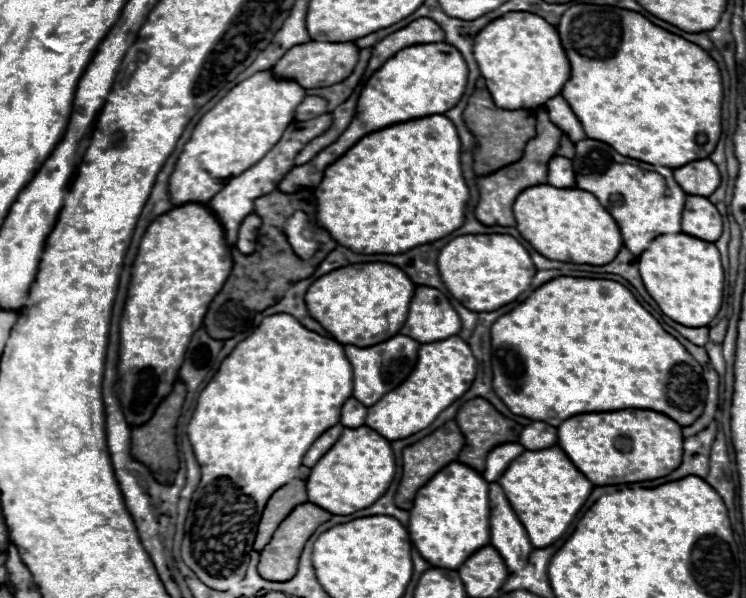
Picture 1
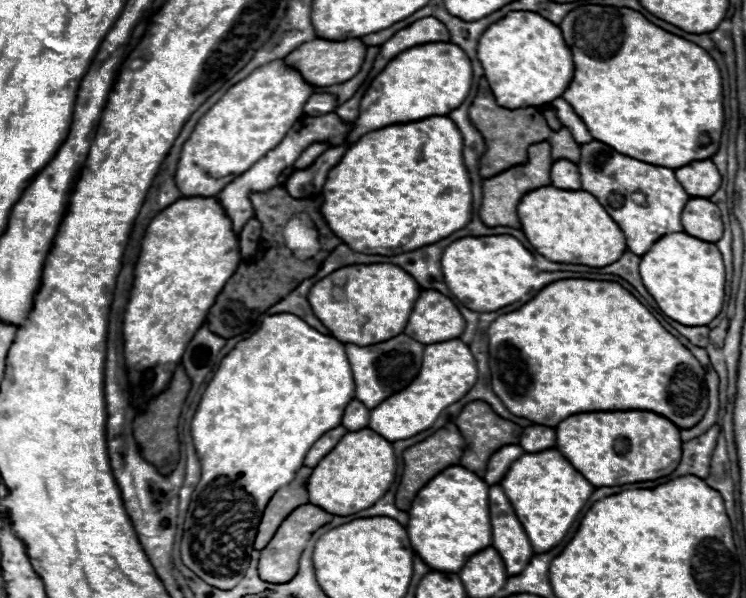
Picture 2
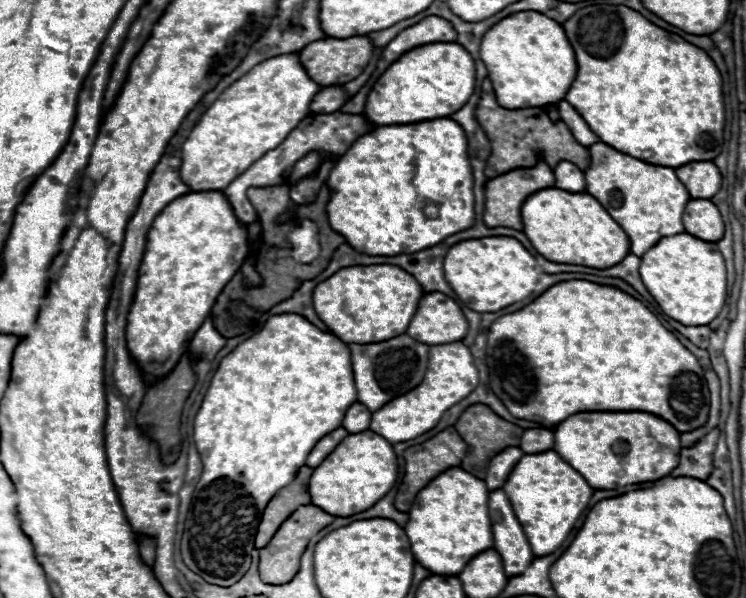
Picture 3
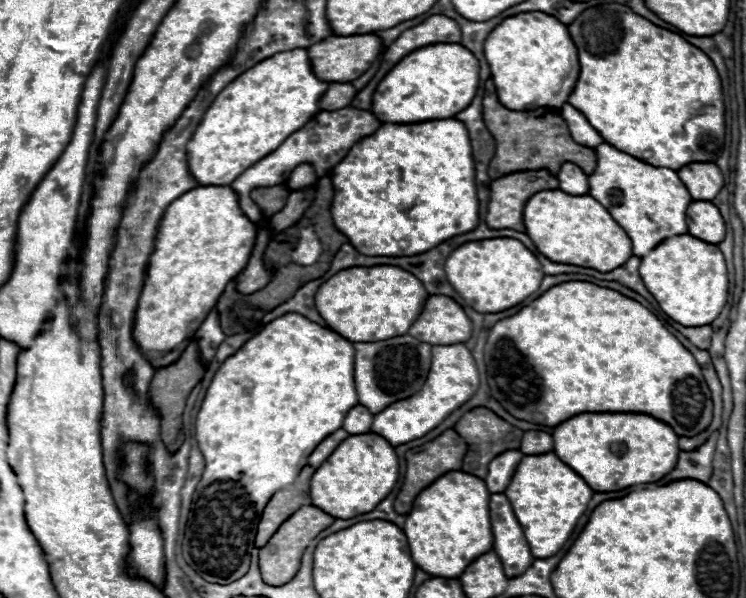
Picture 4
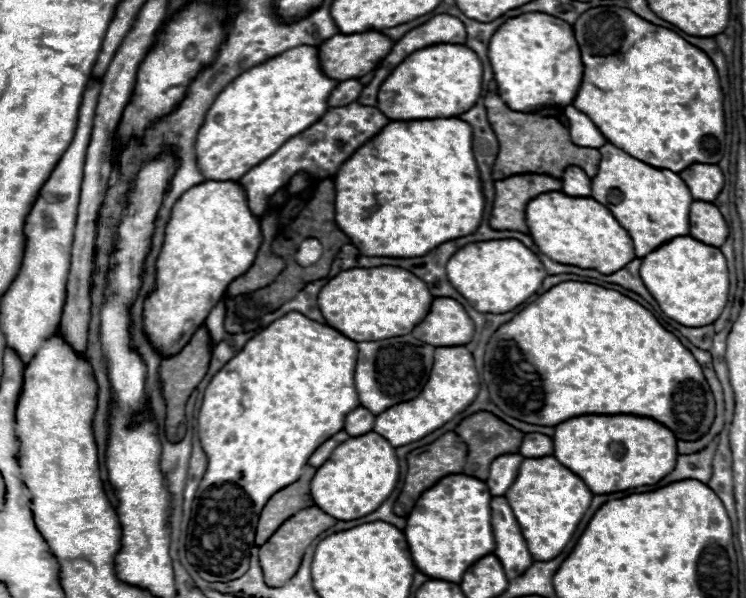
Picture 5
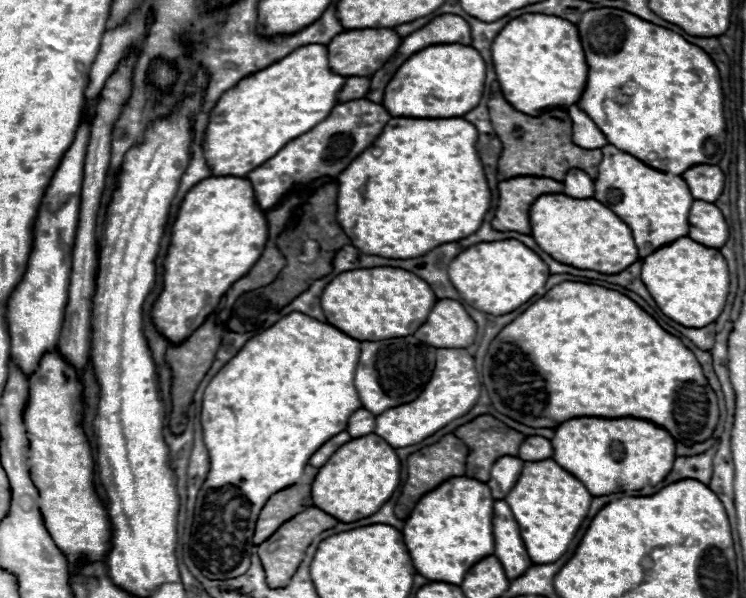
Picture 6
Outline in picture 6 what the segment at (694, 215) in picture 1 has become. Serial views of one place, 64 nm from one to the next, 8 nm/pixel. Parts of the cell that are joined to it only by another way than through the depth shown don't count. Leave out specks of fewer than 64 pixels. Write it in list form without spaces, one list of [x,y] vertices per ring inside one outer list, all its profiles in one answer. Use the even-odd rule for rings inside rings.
[[[696,200],[690,210],[688,236],[708,248],[722,248],[728,240],[728,224],[714,204]]]

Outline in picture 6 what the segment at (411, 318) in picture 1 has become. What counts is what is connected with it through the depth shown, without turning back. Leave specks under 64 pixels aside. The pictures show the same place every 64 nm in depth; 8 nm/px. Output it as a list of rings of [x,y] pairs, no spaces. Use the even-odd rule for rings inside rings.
[[[436,302],[428,320],[414,332],[434,348],[468,348],[476,340],[476,322],[460,302]]]

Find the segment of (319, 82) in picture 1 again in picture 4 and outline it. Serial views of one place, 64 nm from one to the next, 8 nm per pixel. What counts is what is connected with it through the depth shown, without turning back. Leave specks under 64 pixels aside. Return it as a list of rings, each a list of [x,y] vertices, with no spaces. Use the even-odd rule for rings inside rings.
[[[364,34],[364,36],[332,36],[326,38],[324,42],[318,42],[316,46],[310,46],[310,60],[314,66],[314,74],[320,80],[326,82],[352,82],[358,76],[362,76],[378,58],[380,52],[384,52],[386,46],[376,34]]]

